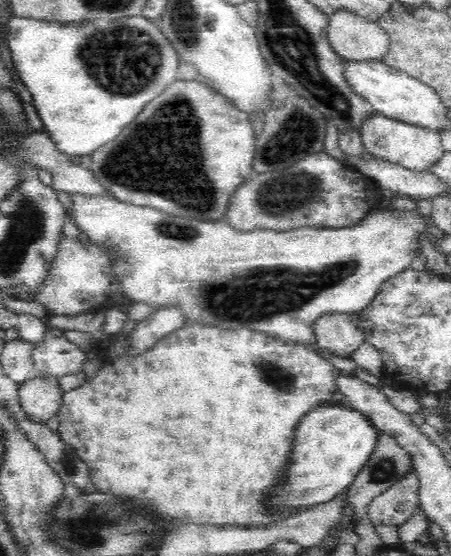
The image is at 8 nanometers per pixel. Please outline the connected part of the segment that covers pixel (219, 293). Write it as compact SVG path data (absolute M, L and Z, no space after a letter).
M74 194L72 203L66 214L74 219L80 231L90 240L104 242L108 248L120 248L130 256L130 263L116 263L120 291L126 298L144 302L153 309L180 306L186 312L188 322L216 324L221 328L256 328L282 340L294 340L304 345L314 344L312 324L320 314L356 313L366 309L389 277L410 267L411 253L420 248L420 239L424 239L426 229L432 224L431 219L413 211L397 211L396 214L372 211L359 222L344 228L238 231L225 218L186 219L152 207L124 203L108 195L89 197Z

